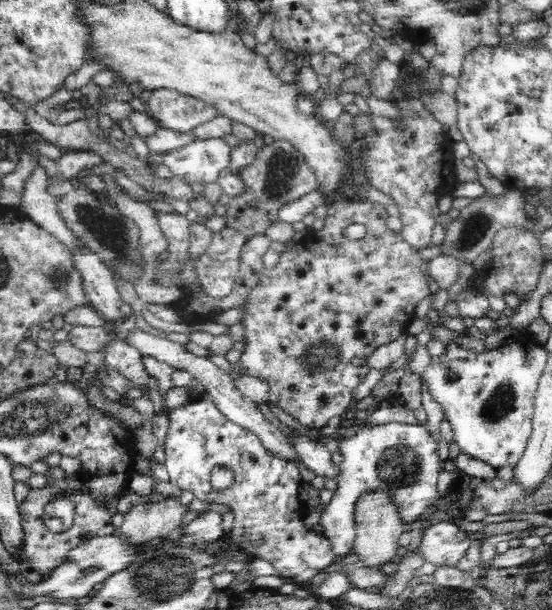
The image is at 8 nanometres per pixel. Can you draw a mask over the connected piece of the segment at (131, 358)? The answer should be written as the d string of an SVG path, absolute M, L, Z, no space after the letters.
M113 338L107 344L103 344L101 352L103 352L105 364L118 369L129 379L137 381L137 385L140 385L139 390L147 390L149 383L142 382L147 370L143 365L143 354L137 348L121 338Z

